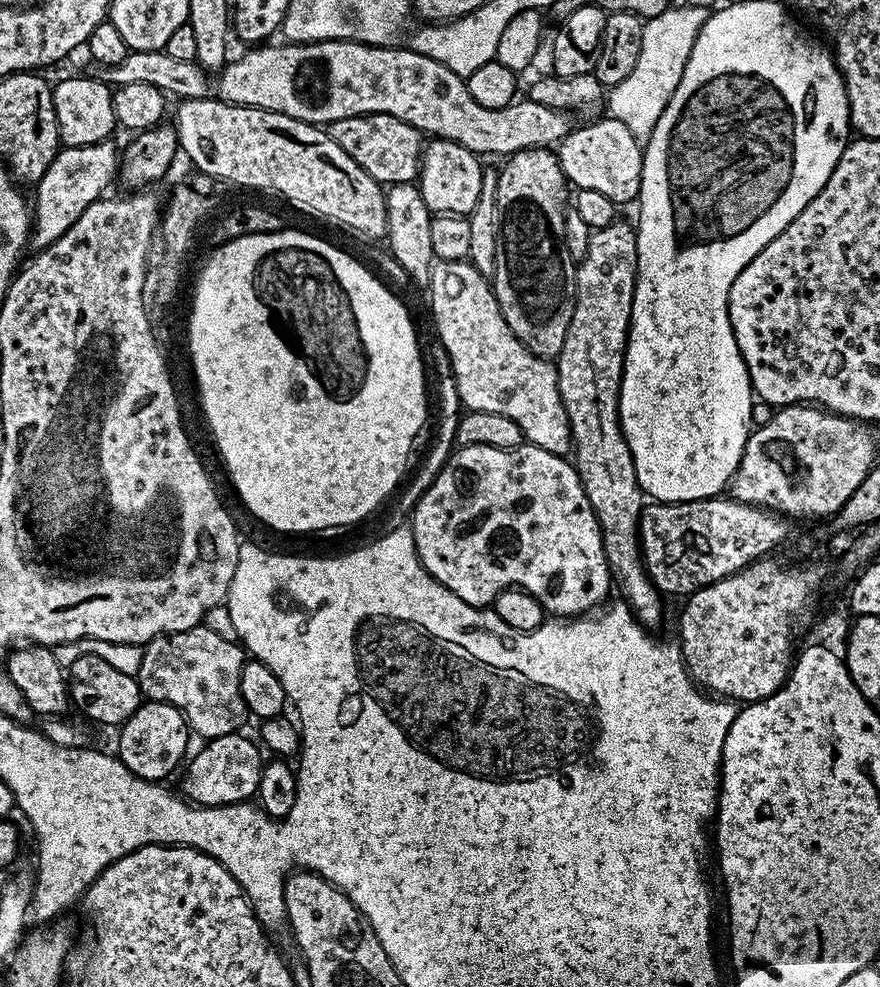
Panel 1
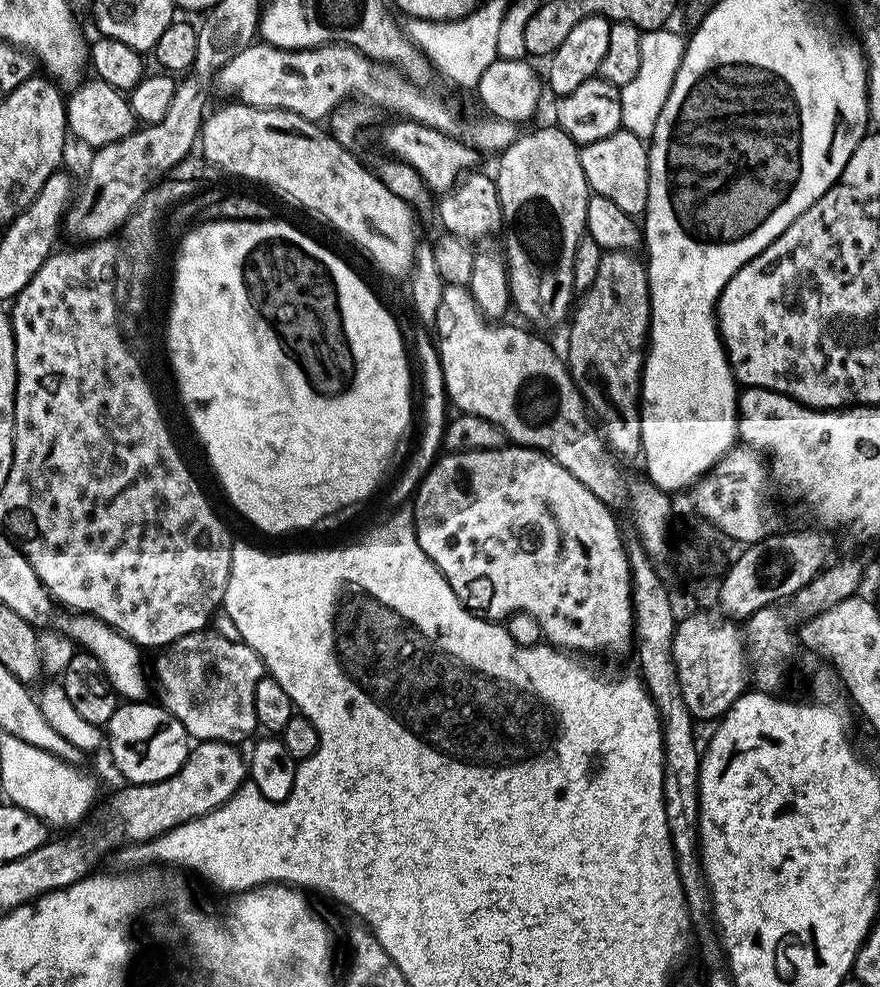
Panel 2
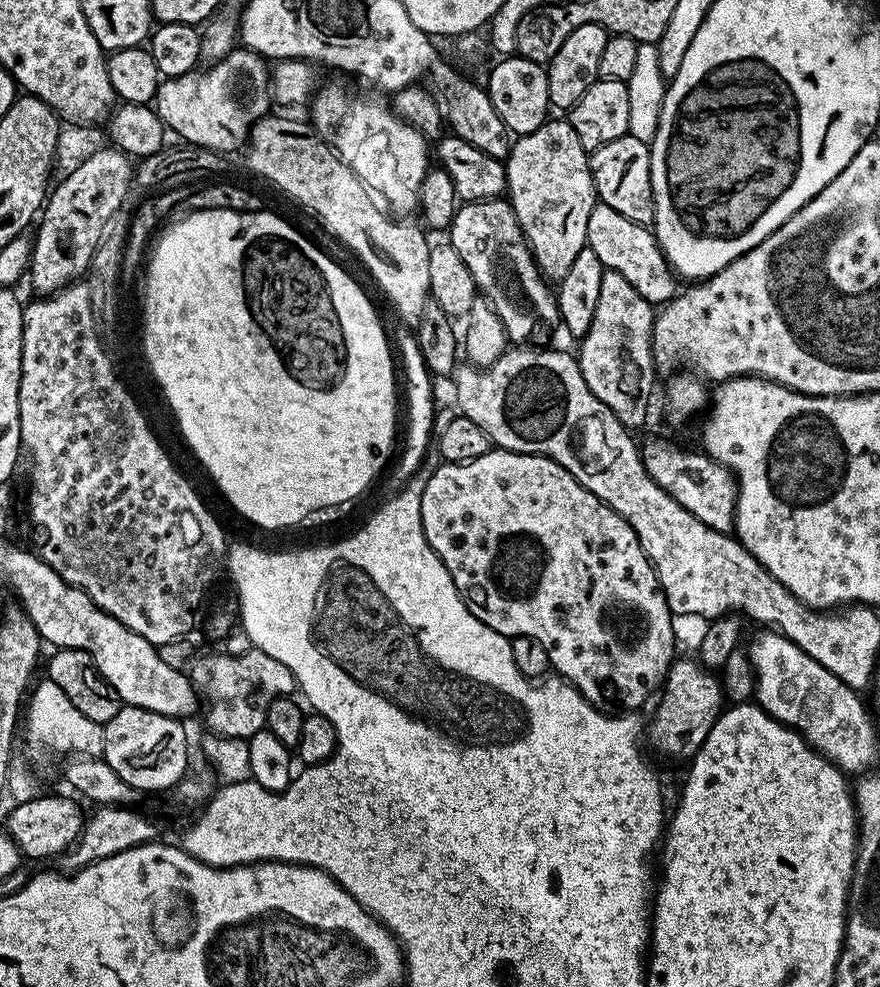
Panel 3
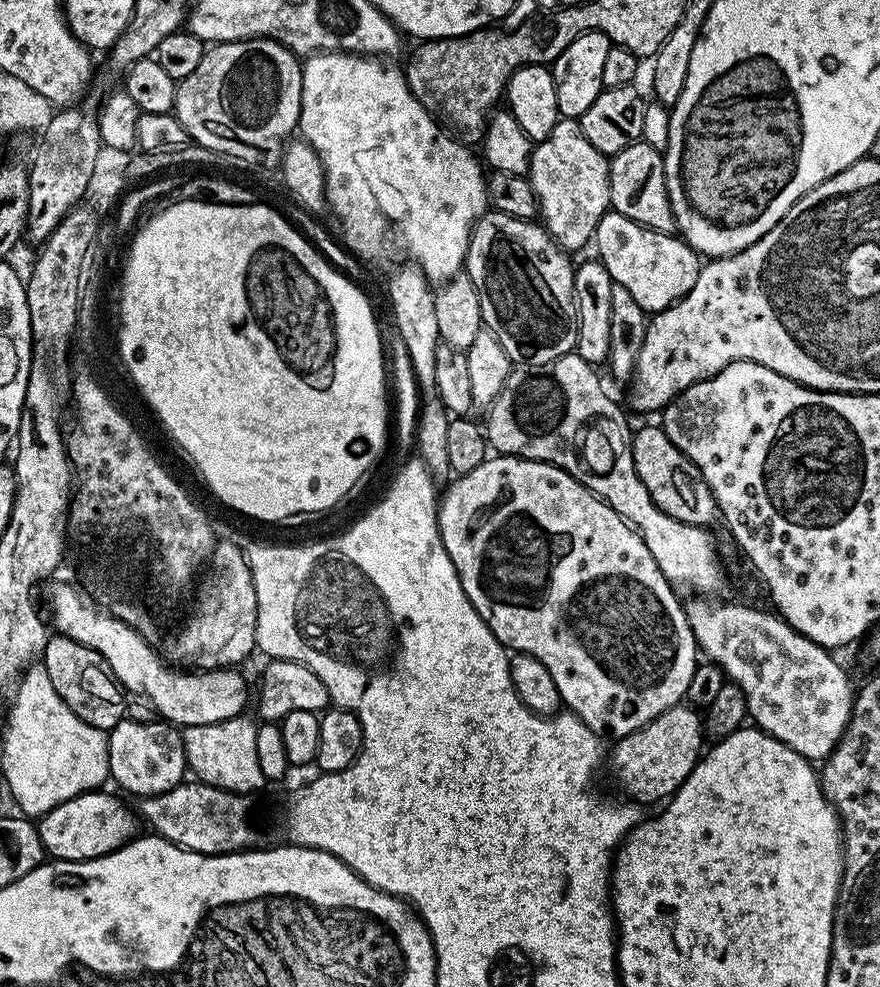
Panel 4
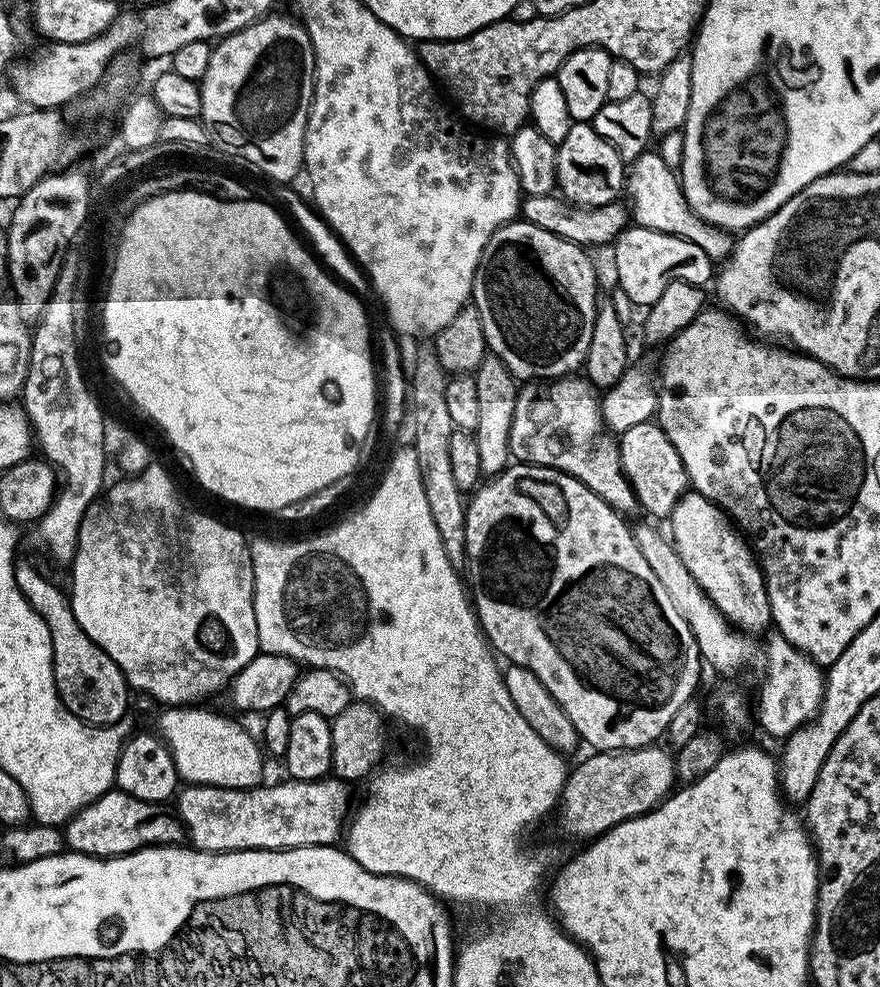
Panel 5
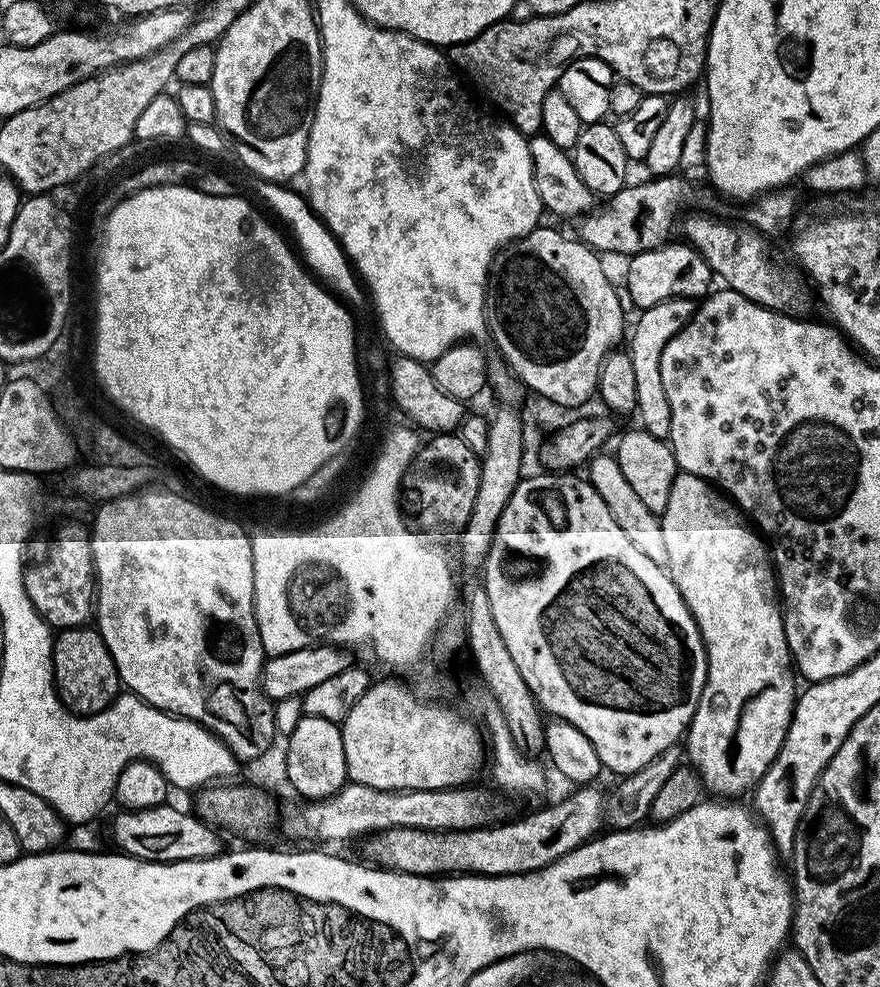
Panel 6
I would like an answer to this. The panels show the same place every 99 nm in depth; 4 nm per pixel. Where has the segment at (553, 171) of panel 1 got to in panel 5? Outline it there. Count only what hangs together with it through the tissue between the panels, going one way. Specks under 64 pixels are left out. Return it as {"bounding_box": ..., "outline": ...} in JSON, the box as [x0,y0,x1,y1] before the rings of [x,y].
{"bounding_box":[556,122,626,208],"outline":[[[574,122],[570,126],[570,134],[562,138],[556,149],[556,182],[559,195],[568,203],[581,208],[597,208],[603,204],[613,203],[619,197],[616,195],[619,192],[621,195],[625,191],[626,162],[618,154],[618,150],[614,150],[614,146],[610,146],[610,142],[606,142],[606,138],[602,138],[602,134],[598,134],[598,130],[592,128],[591,123]]]}

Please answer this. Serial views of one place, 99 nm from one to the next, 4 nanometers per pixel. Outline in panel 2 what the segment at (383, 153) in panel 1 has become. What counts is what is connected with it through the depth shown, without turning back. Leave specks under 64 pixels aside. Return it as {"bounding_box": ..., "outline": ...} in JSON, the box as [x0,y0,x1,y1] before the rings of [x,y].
{"bounding_box":[379,118,478,194],"outline":[[[403,118],[393,119],[385,123],[379,129],[380,144],[396,160],[401,160],[404,164],[409,164],[414,171],[420,175],[420,180],[428,188],[433,188],[436,194],[443,194],[465,175],[469,170],[477,167],[476,159],[478,153],[476,149],[452,136],[442,134],[430,126],[422,126],[413,120]]]}

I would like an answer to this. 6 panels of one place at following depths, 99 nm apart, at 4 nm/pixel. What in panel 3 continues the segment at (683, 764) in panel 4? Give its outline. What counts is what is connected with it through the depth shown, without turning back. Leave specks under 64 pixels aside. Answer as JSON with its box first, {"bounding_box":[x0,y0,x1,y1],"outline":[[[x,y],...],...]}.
{"bounding_box":[646,658,726,762],"outline":[[[696,658],[691,660],[673,659],[664,679],[664,697],[656,708],[656,717],[646,724],[646,740],[664,756],[677,756],[684,762],[691,761],[706,742],[706,734],[726,707],[724,690],[715,671],[708,671]]]}

